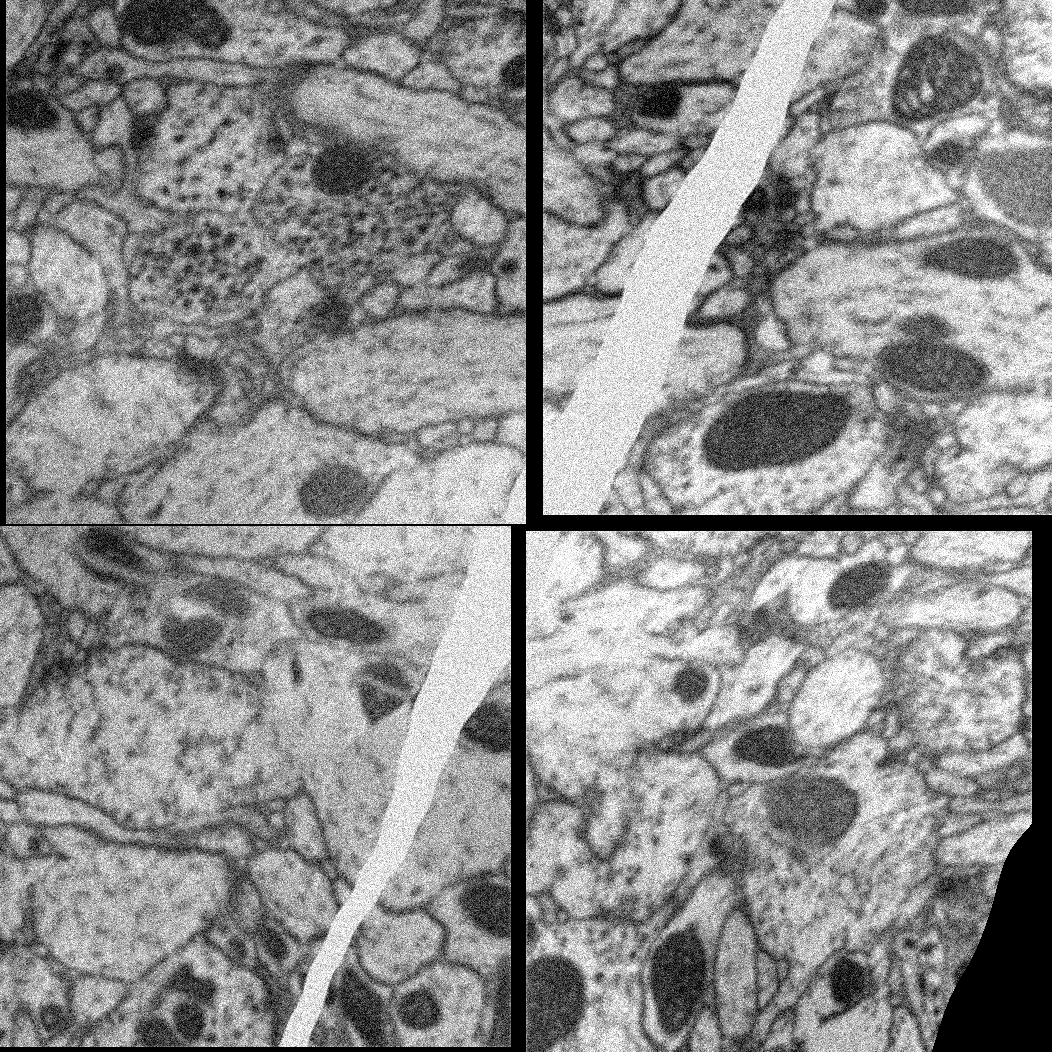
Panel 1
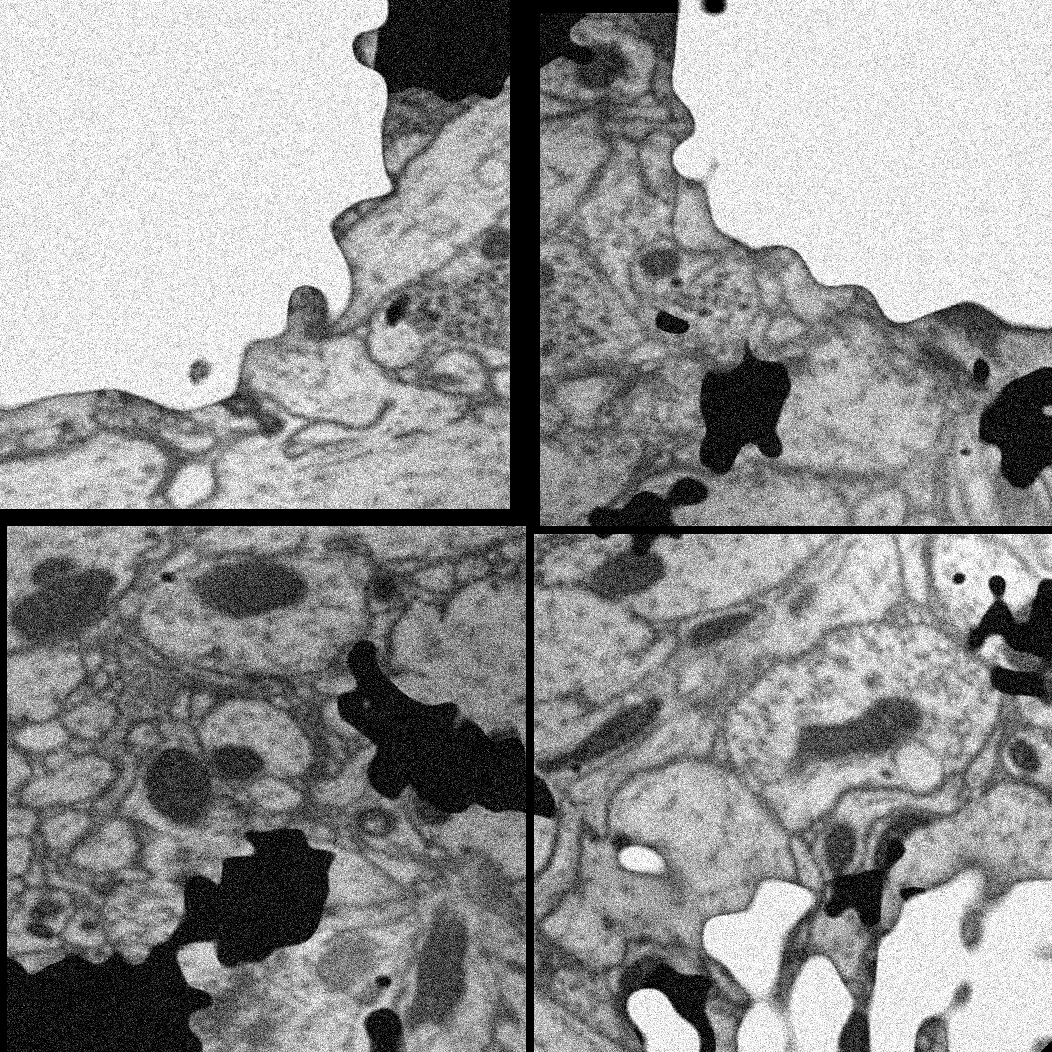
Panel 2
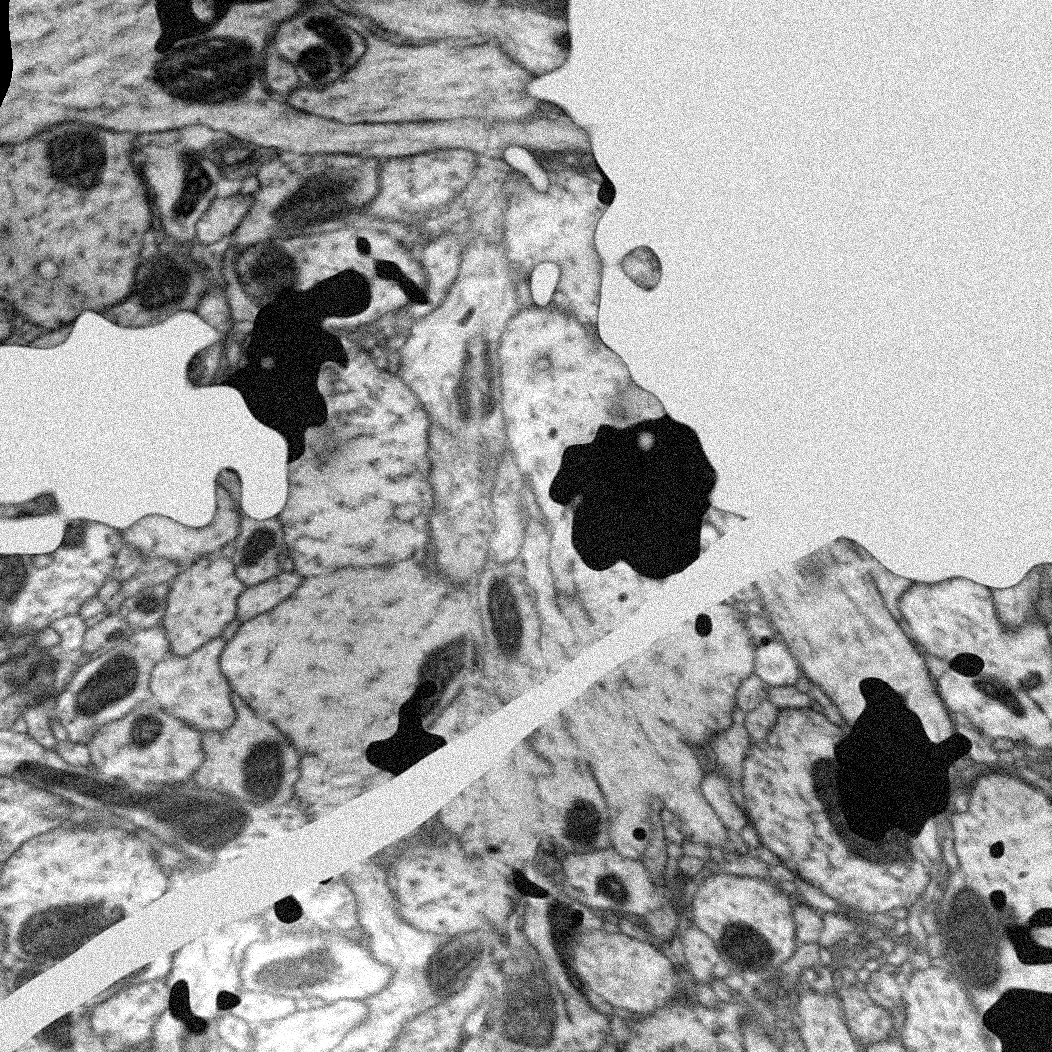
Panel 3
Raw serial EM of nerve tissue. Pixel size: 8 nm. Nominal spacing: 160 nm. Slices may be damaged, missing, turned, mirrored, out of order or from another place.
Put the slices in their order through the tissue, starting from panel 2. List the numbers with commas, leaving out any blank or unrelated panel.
2, 3, 1

